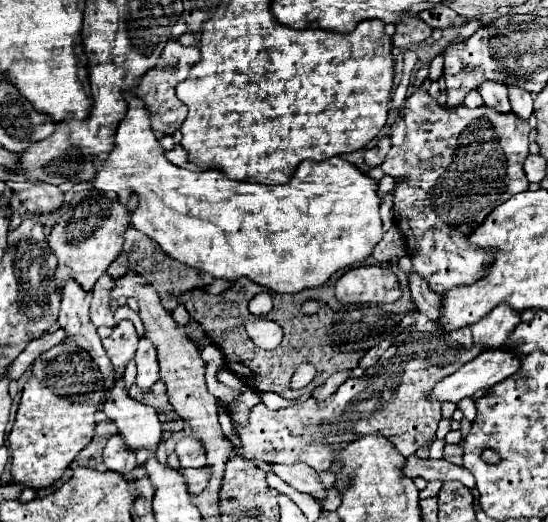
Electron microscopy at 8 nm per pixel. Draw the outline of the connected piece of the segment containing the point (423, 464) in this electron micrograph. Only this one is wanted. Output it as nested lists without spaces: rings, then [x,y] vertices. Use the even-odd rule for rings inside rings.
[[[411,455],[403,467],[403,473],[407,477],[423,477],[425,481],[433,481],[433,479],[439,479],[439,481],[451,481],[451,479],[457,479],[461,481],[465,487],[475,487],[475,479],[471,477],[471,473],[465,469],[465,467],[459,467],[459,465],[453,465],[445,459],[419,459],[415,455]]]

